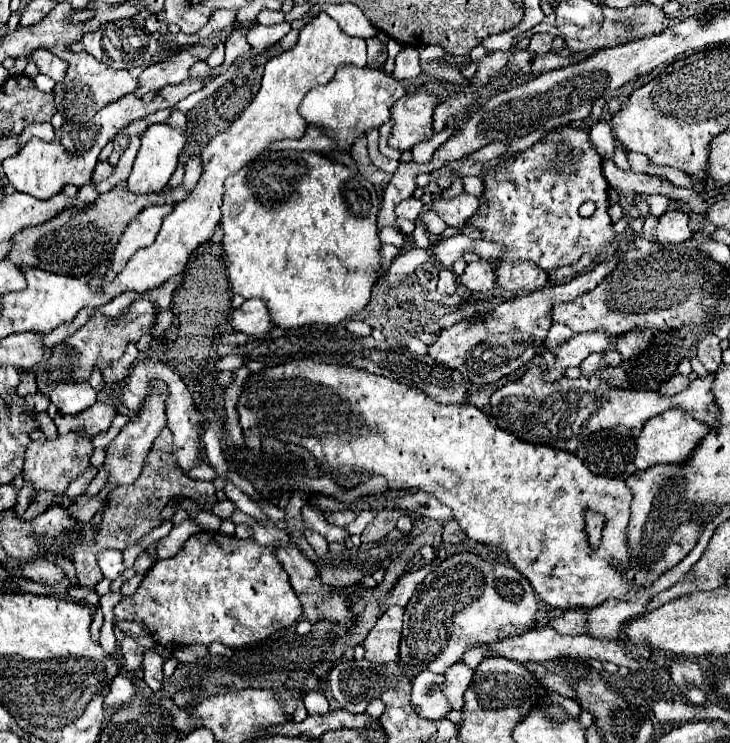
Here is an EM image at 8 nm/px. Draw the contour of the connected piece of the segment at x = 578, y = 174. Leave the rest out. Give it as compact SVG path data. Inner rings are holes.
M565 126L561 130L549 132L545 138L535 142L525 152L513 156L507 162L501 160L497 166L487 168L483 176L483 184L485 184L483 196L487 200L487 212L483 216L475 214L471 222L473 226L481 228L485 240L503 246L505 252L499 258L501 262L529 260L535 262L541 270L553 272L563 266L573 266L585 252L589 254L599 252L615 236L611 228L611 218L607 214L609 184L601 172L601 156L591 148L587 132L581 128ZM587 200L595 202L597 210L593 216L583 218L579 216L579 206Z

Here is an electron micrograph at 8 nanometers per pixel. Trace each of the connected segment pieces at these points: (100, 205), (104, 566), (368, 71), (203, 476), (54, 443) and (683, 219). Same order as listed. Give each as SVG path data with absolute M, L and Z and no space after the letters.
M119 182L107 194L99 194L95 204L87 206L83 212L61 212L53 220L21 230L15 236L15 246L7 258L23 268L33 266L33 268L41 268L53 274L65 274L65 276L91 274L95 268L107 262L105 256L113 256L115 246L127 228L127 222L131 222L143 208L153 206L153 204L171 204L171 202L183 200L189 194L191 190L187 190L181 184L161 194L135 196L133 192L127 192L125 182Z
M105 550L103 554L99 554L99 568L103 572L105 578L115 580L125 572L125 564L123 564L123 554L117 550Z
M341 66L335 72L335 78L325 86L315 86L301 102L299 112L307 124L317 124L341 144L341 150L347 150L353 140L365 134L369 128L379 128L389 122L391 106L405 94L405 88L399 80L385 74L377 68L359 68L359 66Z
M199 462L195 468L191 468L187 472L187 476L191 476L193 480L214 480L217 478L215 470L207 462Z
M69 432L67 436L57 436L55 440L31 442L25 452L23 478L33 482L35 490L51 490L63 494L71 480L81 476L89 468L89 458L93 454L91 438L83 432Z
M669 210L659 218L657 224L657 240L669 242L669 244L681 244L683 240L691 238L691 230L687 226L689 214L681 210Z

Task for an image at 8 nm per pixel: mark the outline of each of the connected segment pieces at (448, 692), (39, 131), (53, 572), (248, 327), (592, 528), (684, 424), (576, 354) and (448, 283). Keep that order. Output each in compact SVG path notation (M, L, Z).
M457 662L445 672L443 694L449 698L453 710L463 708L463 694L469 688L473 676L475 676L475 670L471 666L467 666L465 662Z
M47 122L47 124L35 124L35 126L27 126L23 130L23 134L19 136L19 146L23 146L25 142L29 142L31 138L43 138L43 140L53 140L53 132L55 128Z
M35 558L31 560L27 566L23 566L23 574L33 580L33 582L39 582L39 584L59 584L61 580L67 578L65 570L45 558Z
M259 298L245 300L243 306L233 312L233 326L235 330L251 336L263 336L267 330L271 330L273 322L265 300Z
M585 512L587 516L587 534L589 534L589 540L591 544L599 544L601 540L601 528L603 528L603 516L601 514L595 514L595 512Z
M669 408L667 412L649 418L643 424L643 430L639 438L635 440L635 458L633 464L637 470L647 470L655 464L673 464L673 462L685 462L691 454L691 450L697 446L697 442L707 434L707 426L693 416L687 416L683 408Z
M581 332L575 334L567 346L563 344L557 352L555 368L547 370L547 380L557 380L563 376L563 370L569 366L579 366L589 354L605 352L609 348L611 334L609 332Z
M441 270L439 274L439 284L437 284L437 292L439 294L453 294L455 292L455 274L451 270Z

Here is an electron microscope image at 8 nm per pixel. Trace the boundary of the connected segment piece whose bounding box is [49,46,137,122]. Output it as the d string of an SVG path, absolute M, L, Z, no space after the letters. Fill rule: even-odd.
M55 46L49 50L69 63L65 80L55 84L55 88L53 88L55 108L59 114L63 114L65 120L87 122L95 116L97 110L107 106L109 102L119 100L121 96L131 94L137 88L137 80L127 70L113 70L113 68L97 62L87 52L73 53L64 46Z

